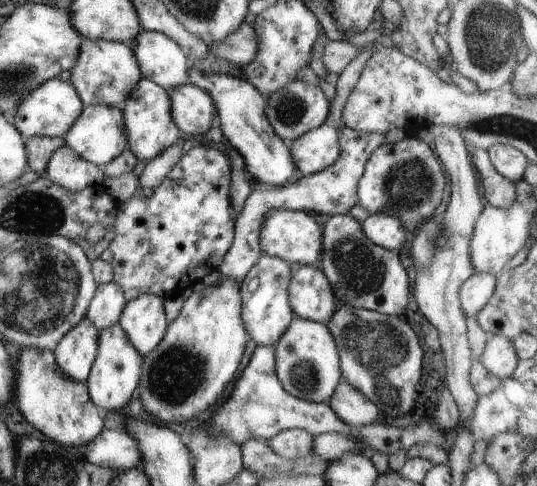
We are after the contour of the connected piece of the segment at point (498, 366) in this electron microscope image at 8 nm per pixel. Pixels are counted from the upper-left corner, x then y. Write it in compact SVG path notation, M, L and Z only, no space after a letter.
M503 335L489 336L480 361L497 378L511 376L519 361L514 341Z

